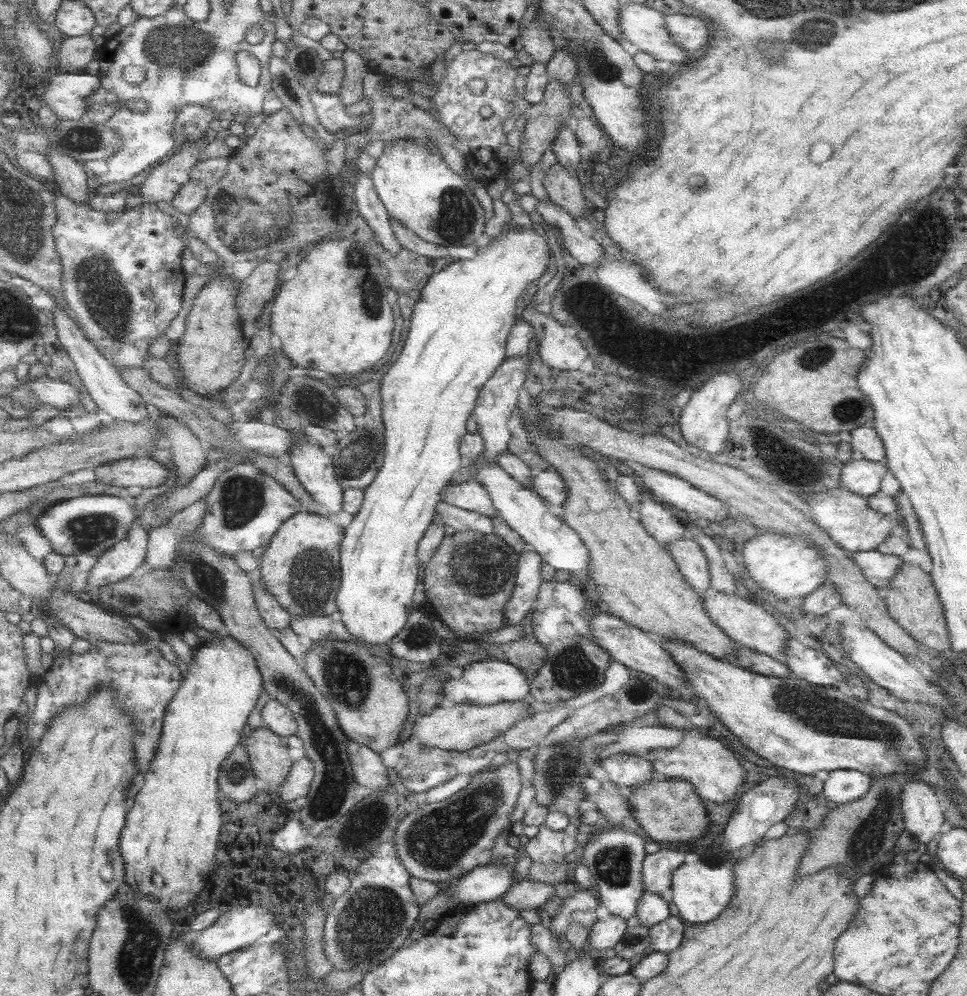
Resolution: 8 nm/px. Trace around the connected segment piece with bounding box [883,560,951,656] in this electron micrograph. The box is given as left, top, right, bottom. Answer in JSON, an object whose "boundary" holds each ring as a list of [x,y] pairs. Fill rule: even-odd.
{"boundary":[[[901,560],[901,564],[897,566],[897,572],[889,580],[887,594],[883,596],[883,600],[885,600],[885,608],[887,608],[887,614],[891,616],[891,620],[895,620],[915,642],[925,644],[931,654],[937,656],[943,650],[951,648],[947,622],[943,616],[943,606],[939,602],[933,582],[931,582],[931,574],[923,572],[919,566],[905,564]]]}

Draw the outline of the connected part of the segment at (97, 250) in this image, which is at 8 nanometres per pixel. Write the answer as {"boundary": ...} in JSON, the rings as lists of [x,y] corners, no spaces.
{"boundary":[[[57,192],[57,228],[55,228],[55,238],[57,238],[57,250],[61,252],[63,264],[65,264],[65,300],[69,304],[69,314],[71,318],[75,318],[79,322],[79,326],[85,330],[87,338],[97,344],[101,348],[101,352],[117,366],[117,368],[145,368],[147,356],[149,356],[149,344],[151,340],[159,338],[165,334],[165,330],[169,328],[169,324],[177,318],[177,314],[181,312],[183,306],[183,286],[185,286],[185,278],[187,272],[183,268],[183,252],[187,250],[187,240],[181,240],[177,230],[173,228],[173,216],[163,214],[155,204],[143,204],[139,208],[127,210],[127,212],[115,212],[115,214],[105,214],[105,212],[97,212],[93,210],[89,204],[85,206],[77,206],[75,200],[61,196]]]}

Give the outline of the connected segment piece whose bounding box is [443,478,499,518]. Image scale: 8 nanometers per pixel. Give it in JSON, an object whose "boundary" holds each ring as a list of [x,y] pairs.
{"boundary":[[[471,478],[463,484],[449,484],[443,496],[443,502],[455,504],[459,508],[465,508],[469,512],[479,512],[485,516],[499,516],[493,498],[489,496],[489,490],[483,486],[483,482],[479,482],[477,478]]]}

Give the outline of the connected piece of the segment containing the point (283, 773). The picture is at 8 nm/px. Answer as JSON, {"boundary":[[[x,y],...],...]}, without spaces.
{"boundary":[[[255,728],[245,738],[245,748],[251,756],[255,776],[261,778],[271,792],[279,792],[295,764],[289,754],[289,740],[273,730]]]}

